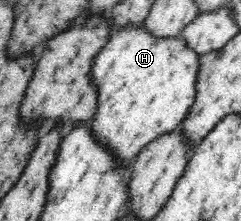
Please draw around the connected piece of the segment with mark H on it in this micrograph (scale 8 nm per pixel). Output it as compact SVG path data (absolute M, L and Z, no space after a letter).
M139 27L114 31L94 56L90 79L96 87L96 112L90 120L92 139L116 161L116 169L132 166L137 154L157 138L180 128L196 96L199 58L180 37L154 37Z

